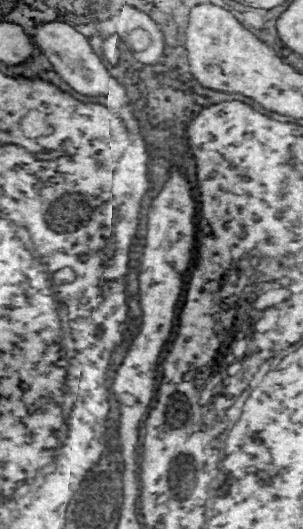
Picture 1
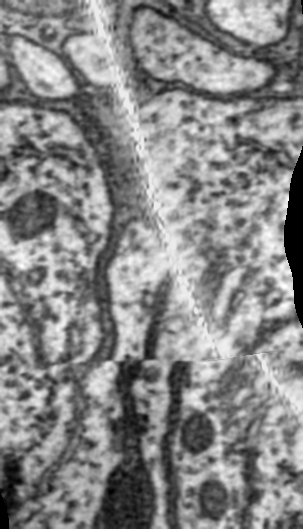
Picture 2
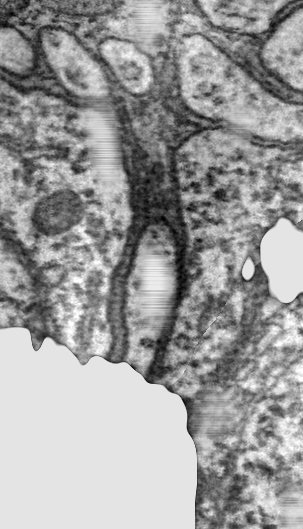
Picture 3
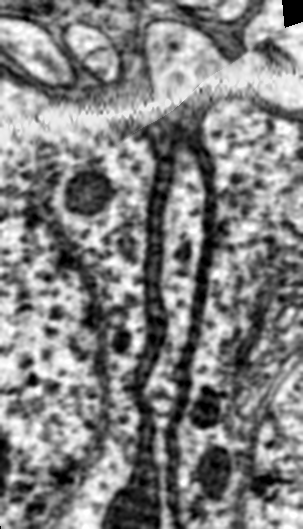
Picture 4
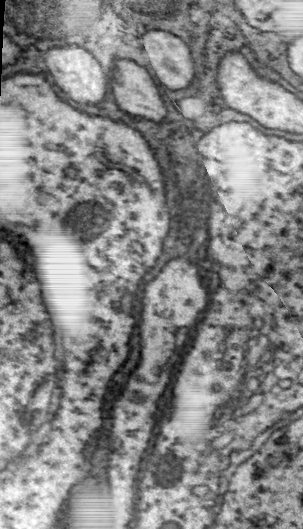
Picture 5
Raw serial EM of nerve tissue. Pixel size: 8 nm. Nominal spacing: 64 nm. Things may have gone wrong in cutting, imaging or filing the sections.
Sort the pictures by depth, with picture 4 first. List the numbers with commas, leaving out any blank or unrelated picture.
4, 1, 3, 2, 5

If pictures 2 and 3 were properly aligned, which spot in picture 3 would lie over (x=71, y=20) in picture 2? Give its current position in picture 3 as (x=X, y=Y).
(x=113, y=26)

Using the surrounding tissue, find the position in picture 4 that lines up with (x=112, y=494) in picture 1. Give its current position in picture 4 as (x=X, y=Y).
(x=147, y=502)

